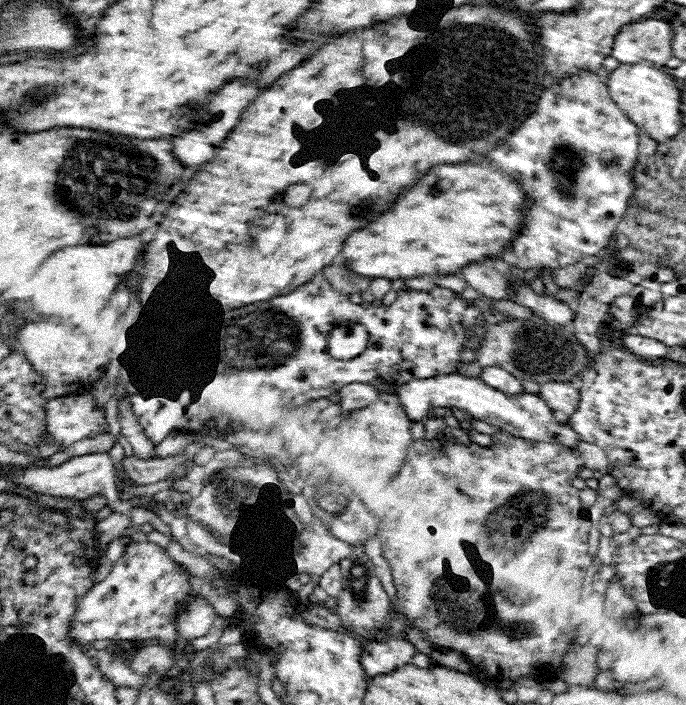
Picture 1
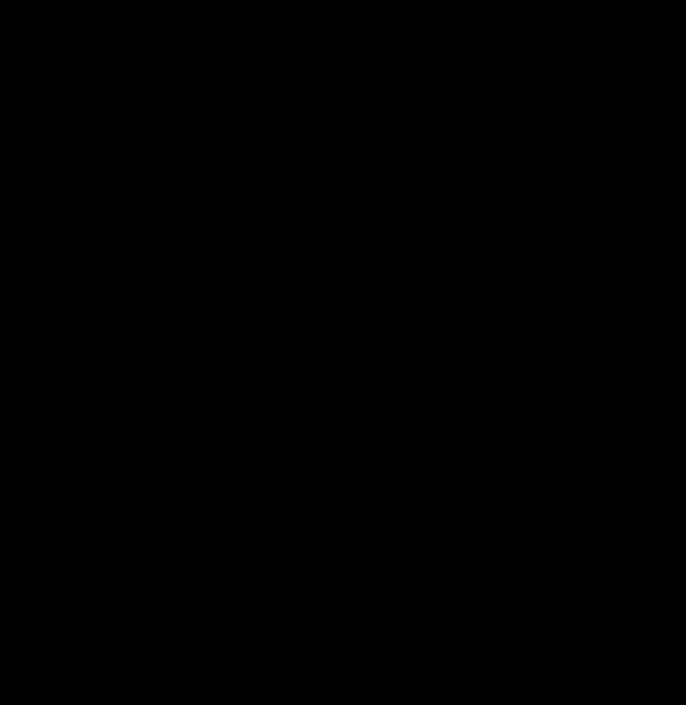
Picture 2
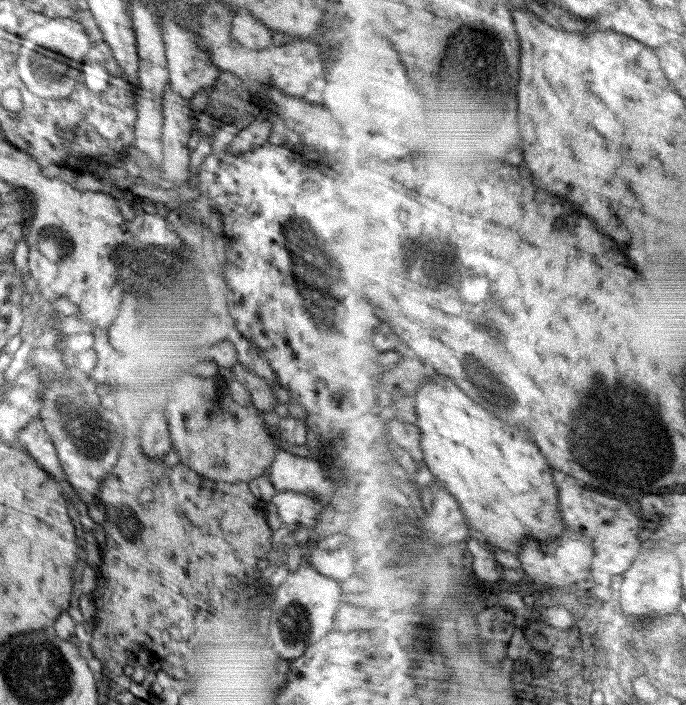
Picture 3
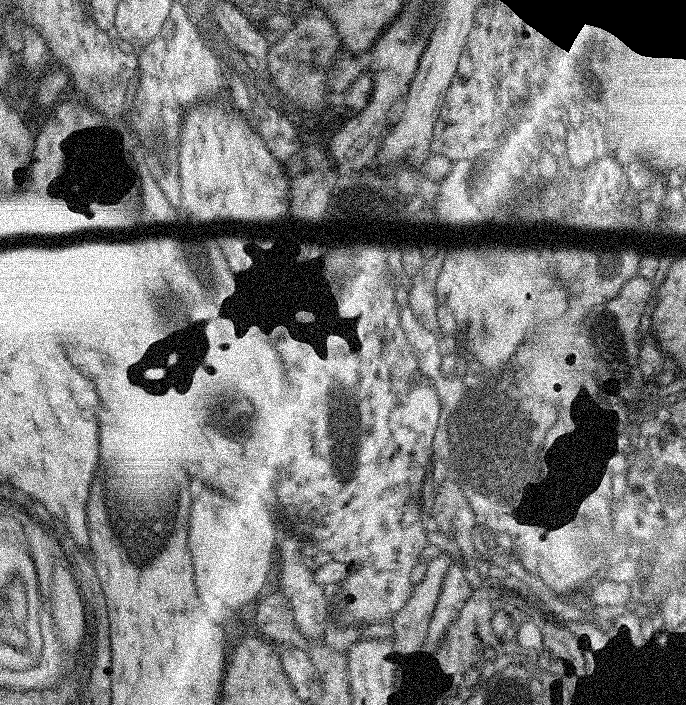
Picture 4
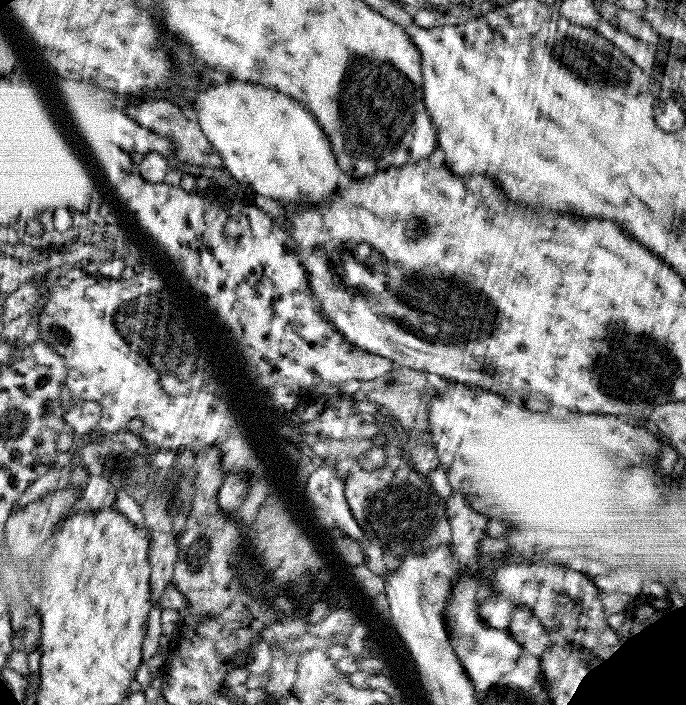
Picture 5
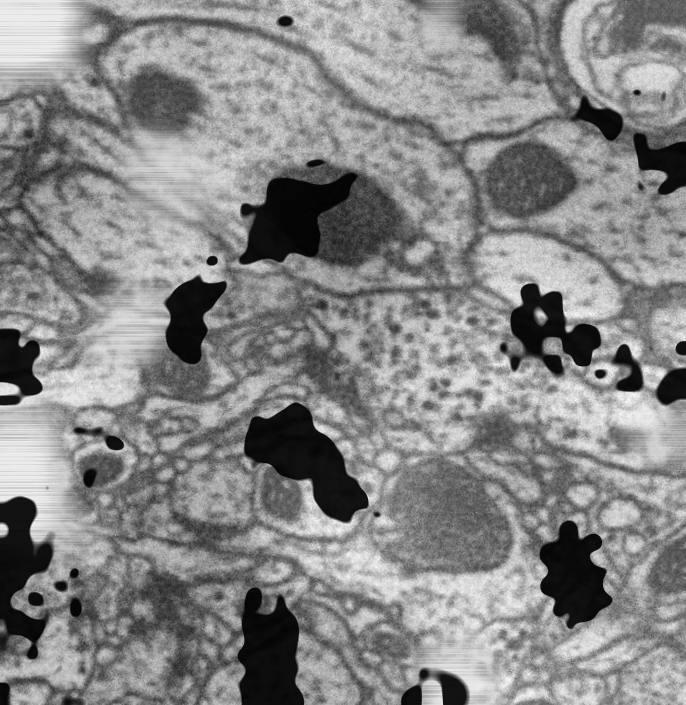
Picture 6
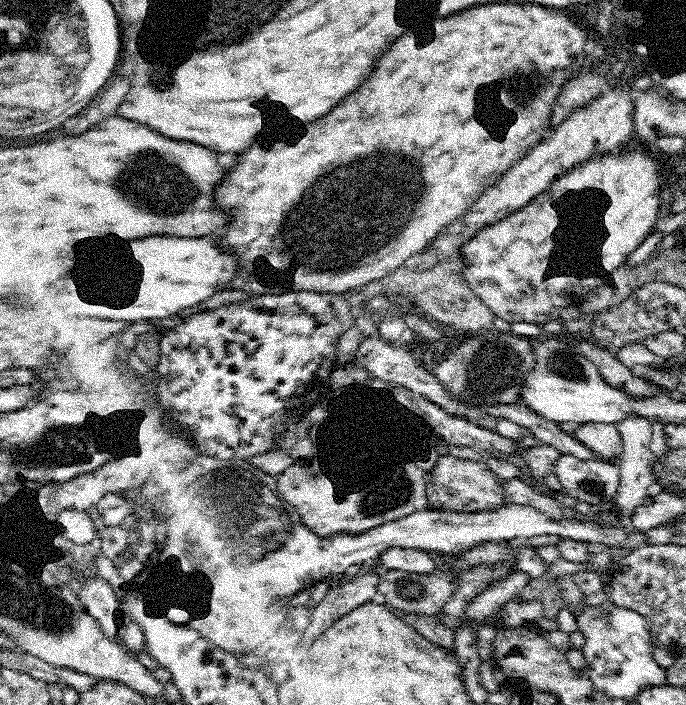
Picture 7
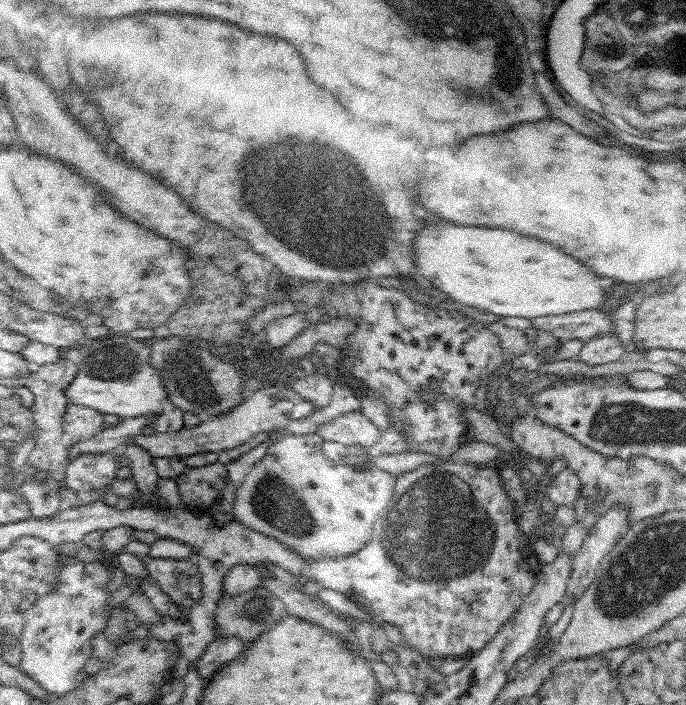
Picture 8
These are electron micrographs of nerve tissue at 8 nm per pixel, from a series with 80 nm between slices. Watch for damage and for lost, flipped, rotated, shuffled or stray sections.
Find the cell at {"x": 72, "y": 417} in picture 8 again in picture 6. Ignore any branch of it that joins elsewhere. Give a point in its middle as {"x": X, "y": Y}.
{"x": 92, "y": 423}

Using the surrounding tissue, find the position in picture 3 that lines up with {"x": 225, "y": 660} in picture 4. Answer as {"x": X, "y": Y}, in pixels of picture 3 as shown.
{"x": 334, "y": 7}

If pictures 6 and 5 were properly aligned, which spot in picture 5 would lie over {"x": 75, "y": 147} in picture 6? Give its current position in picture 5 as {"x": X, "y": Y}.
{"x": 649, "y": 467}

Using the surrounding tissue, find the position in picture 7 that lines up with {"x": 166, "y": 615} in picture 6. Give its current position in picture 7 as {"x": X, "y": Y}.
{"x": 507, "y": 605}

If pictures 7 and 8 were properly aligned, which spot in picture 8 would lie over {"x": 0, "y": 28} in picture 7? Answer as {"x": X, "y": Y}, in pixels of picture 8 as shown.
{"x": 674, "y": 35}

